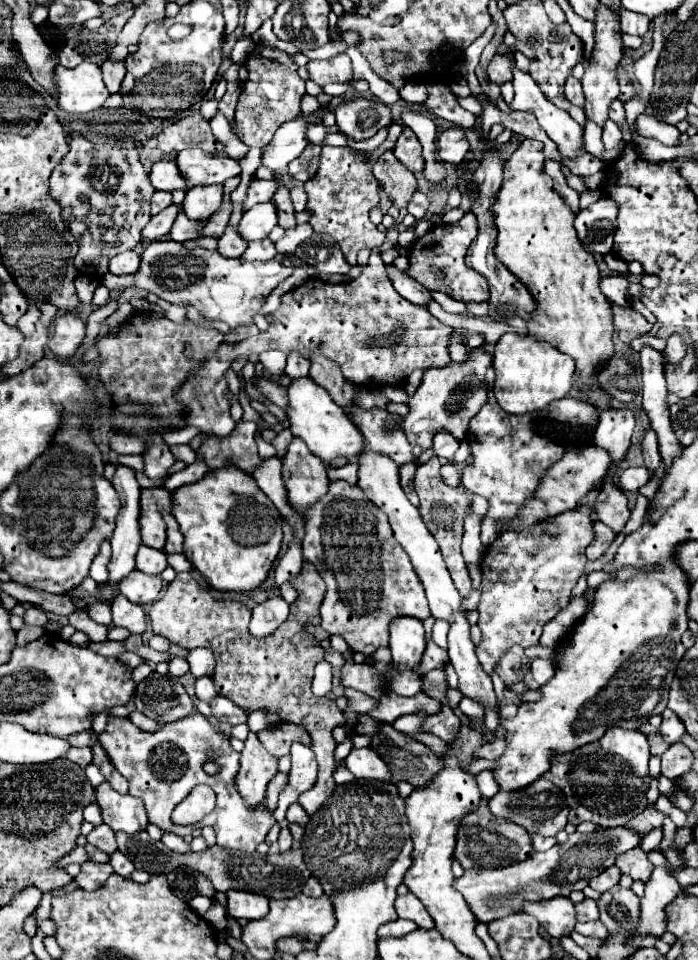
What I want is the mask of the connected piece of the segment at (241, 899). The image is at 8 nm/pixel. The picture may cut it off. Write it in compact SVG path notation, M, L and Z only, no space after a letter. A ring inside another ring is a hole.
M229 891L229 915L239 919L261 919L269 913L269 899L265 895L249 891Z

